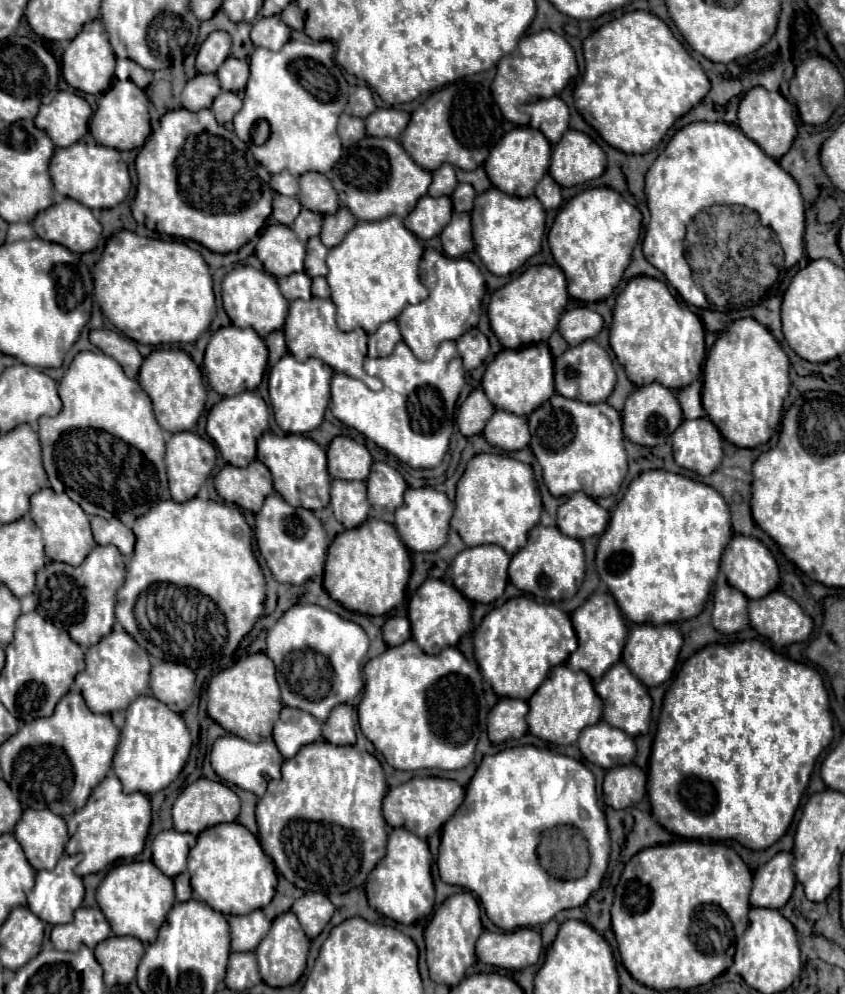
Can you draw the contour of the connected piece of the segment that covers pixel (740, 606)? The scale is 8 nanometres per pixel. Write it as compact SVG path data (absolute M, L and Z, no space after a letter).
M721 585L715 589L713 597L713 627L721 633L737 633L749 625L749 611L747 611L747 597L731 587Z

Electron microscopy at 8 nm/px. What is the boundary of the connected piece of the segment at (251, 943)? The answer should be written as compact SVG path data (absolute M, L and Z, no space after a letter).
M261 909L247 915L229 917L231 927L231 951L255 951L261 937L269 931L271 921L263 915Z

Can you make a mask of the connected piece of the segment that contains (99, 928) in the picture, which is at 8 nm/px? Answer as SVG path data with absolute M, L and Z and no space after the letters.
M81 907L71 923L53 927L51 943L61 951L77 951L79 945L95 949L95 945L109 937L109 933L111 927L99 907Z

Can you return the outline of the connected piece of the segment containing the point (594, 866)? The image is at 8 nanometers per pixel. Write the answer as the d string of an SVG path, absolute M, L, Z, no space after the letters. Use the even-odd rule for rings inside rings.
M517 745L483 757L461 809L443 827L437 867L445 883L471 889L485 905L489 919L509 931L547 923L559 911L583 905L607 871L609 845L593 773L573 757ZM559 825L577 827L587 841L589 865L579 879L557 877L539 863L537 847L543 831Z

